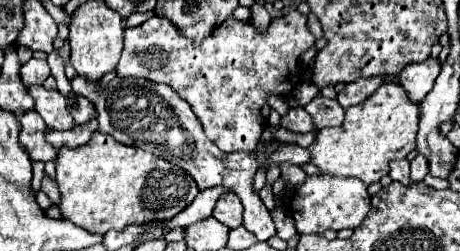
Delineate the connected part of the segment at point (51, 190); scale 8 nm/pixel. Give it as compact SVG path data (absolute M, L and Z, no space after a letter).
M43 178L43 186L41 186L41 190L51 198L51 202L53 204L59 204L61 202L61 198L59 198L59 188L57 188L57 184L51 180L51 178Z

